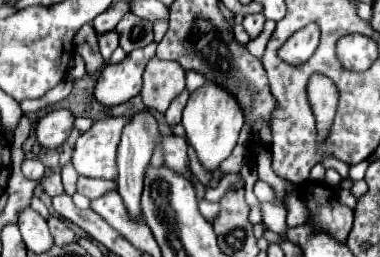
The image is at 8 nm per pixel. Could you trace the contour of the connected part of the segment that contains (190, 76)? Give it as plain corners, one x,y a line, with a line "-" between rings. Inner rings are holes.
194,72
186,73
186,90
192,94
192,92
196,92
198,88
202,88
204,86
204,76
200,76
200,74
194,74

